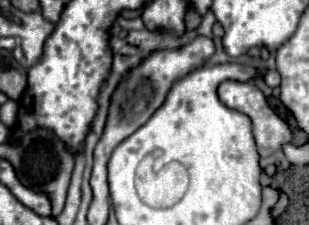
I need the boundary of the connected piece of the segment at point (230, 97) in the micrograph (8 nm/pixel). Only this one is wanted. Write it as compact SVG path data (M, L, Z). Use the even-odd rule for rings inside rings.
M224 81L220 87L218 87L218 97L224 105L228 105L230 109L236 109L240 113L246 113L250 119L252 119L252 125L254 125L254 139L256 139L256 145L258 145L258 151L260 151L260 157L270 157L272 153L276 153L278 149L282 149L282 145L290 143L292 141L292 131L288 127L288 123L276 115L272 111L272 107L268 105L264 93L254 85L254 81Z

